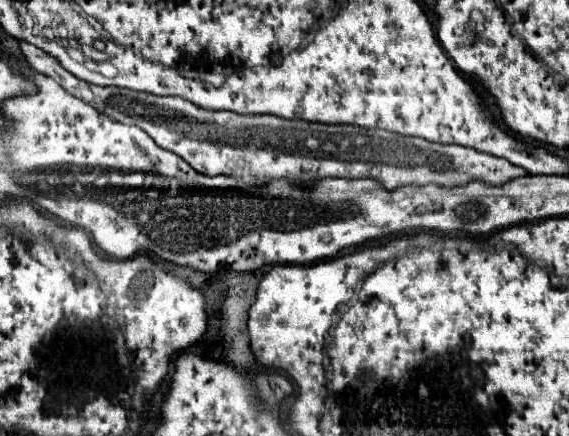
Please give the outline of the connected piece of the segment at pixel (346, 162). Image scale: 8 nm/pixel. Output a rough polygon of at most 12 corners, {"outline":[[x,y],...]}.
{"outline":[[30,66],[194,170],[308,182],[490,184],[504,158],[382,130],[204,112]]}

